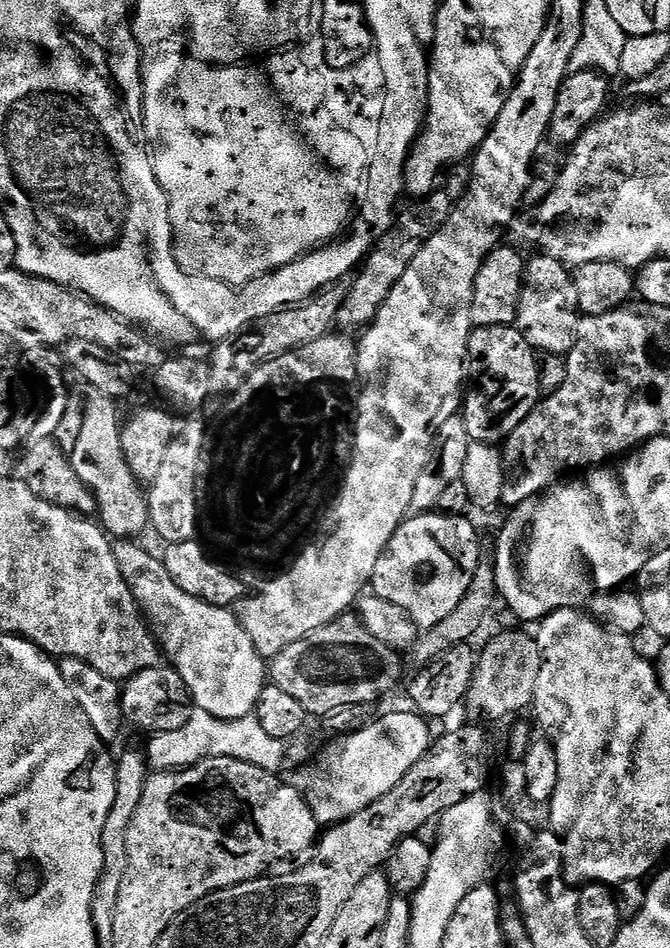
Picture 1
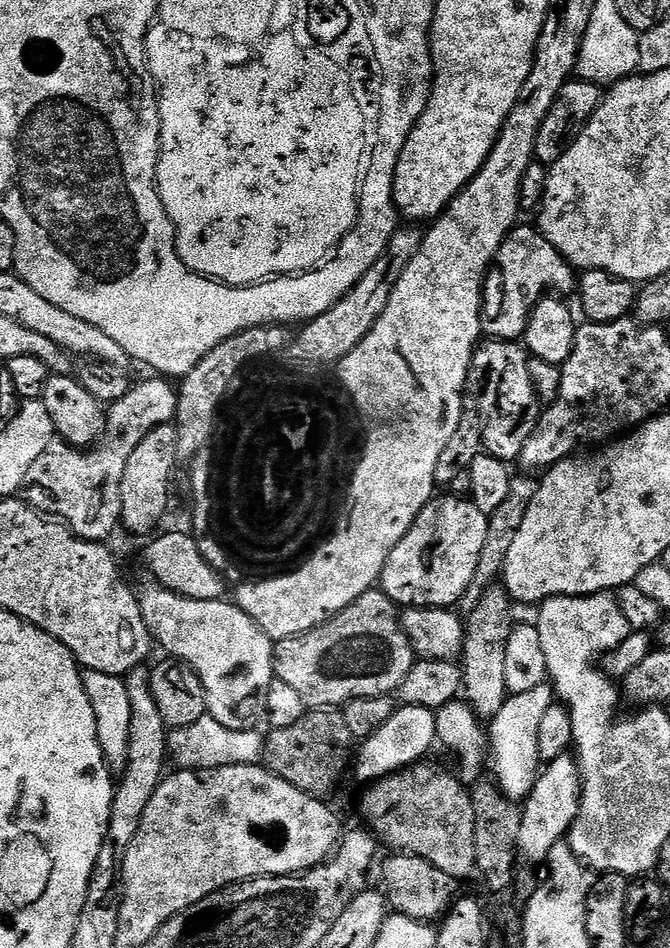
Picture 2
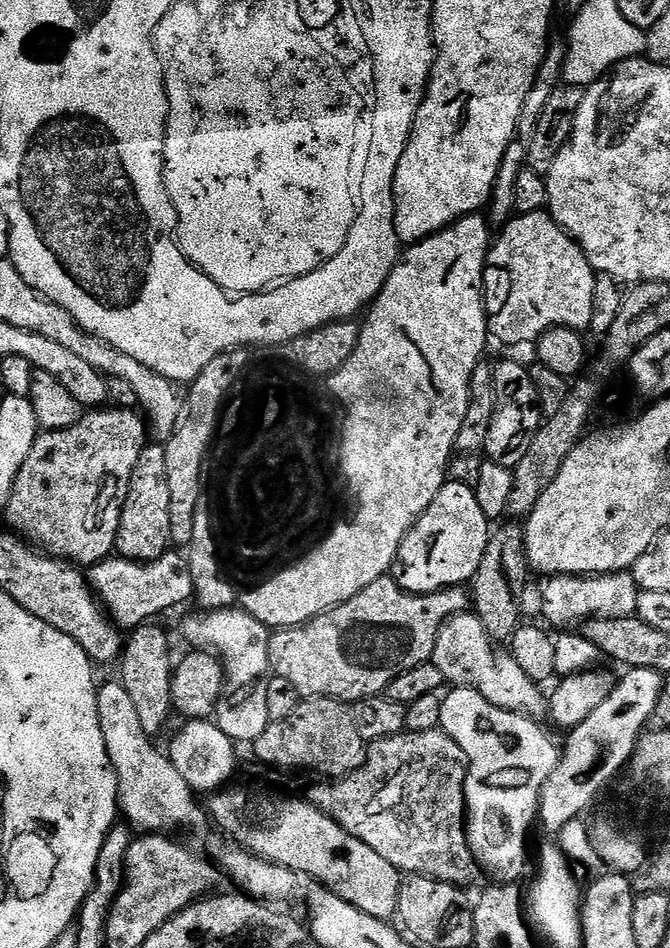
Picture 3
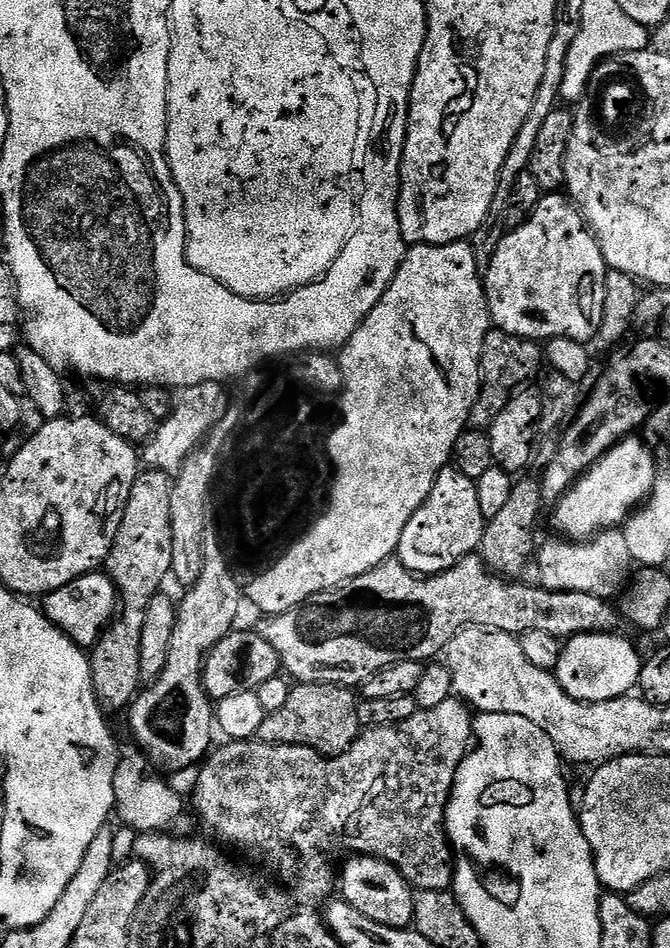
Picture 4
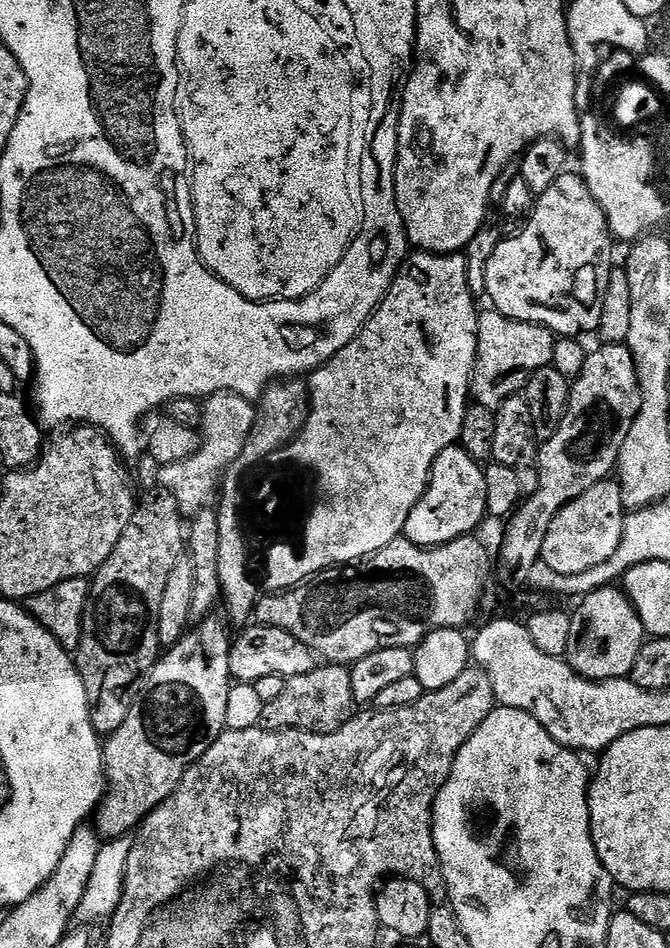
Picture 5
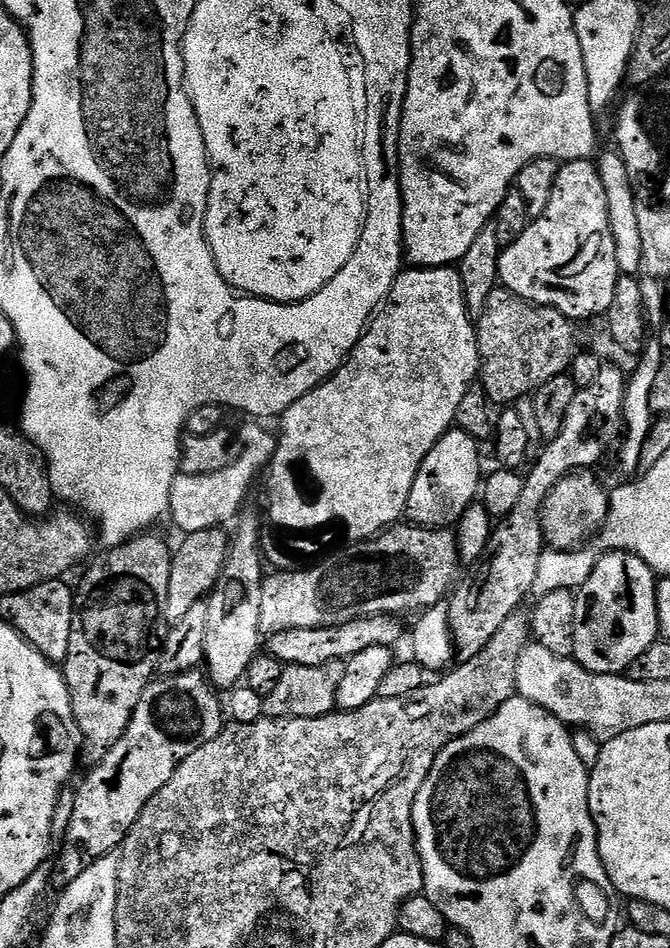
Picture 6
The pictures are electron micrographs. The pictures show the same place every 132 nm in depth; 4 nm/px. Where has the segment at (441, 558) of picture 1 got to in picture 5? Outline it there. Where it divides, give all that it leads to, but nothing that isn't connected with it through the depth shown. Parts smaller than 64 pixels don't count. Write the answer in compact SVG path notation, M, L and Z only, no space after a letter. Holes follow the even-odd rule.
M459 444L447 447L435 460L428 488L406 518L403 539L423 548L442 546L454 538L471 536L488 516L486 480L483 465Z

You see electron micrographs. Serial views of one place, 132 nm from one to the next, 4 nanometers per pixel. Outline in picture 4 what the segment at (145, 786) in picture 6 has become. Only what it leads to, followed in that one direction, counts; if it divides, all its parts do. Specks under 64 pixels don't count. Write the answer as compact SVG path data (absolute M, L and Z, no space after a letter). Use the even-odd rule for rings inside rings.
M208 536L208 568L202 566L202 575L198 578L198 582L194 582L194 586L183 593L184 597L179 597L174 635L170 637L170 654L166 657L166 667L162 670L162 674L158 674L156 680L151 681L137 695L127 713L128 720L132 723L132 736L144 747L143 755L151 763L153 760L158 767L165 768L165 773L168 774L197 767L213 747L214 701L204 689L204 657L210 650L214 650L214 646L218 646L218 642L222 642L222 638L226 638L226 634L230 634L237 627L236 619L240 616L242 584L240 580L236 581L229 564L229 553L220 556L220 552L216 552L216 540Z

